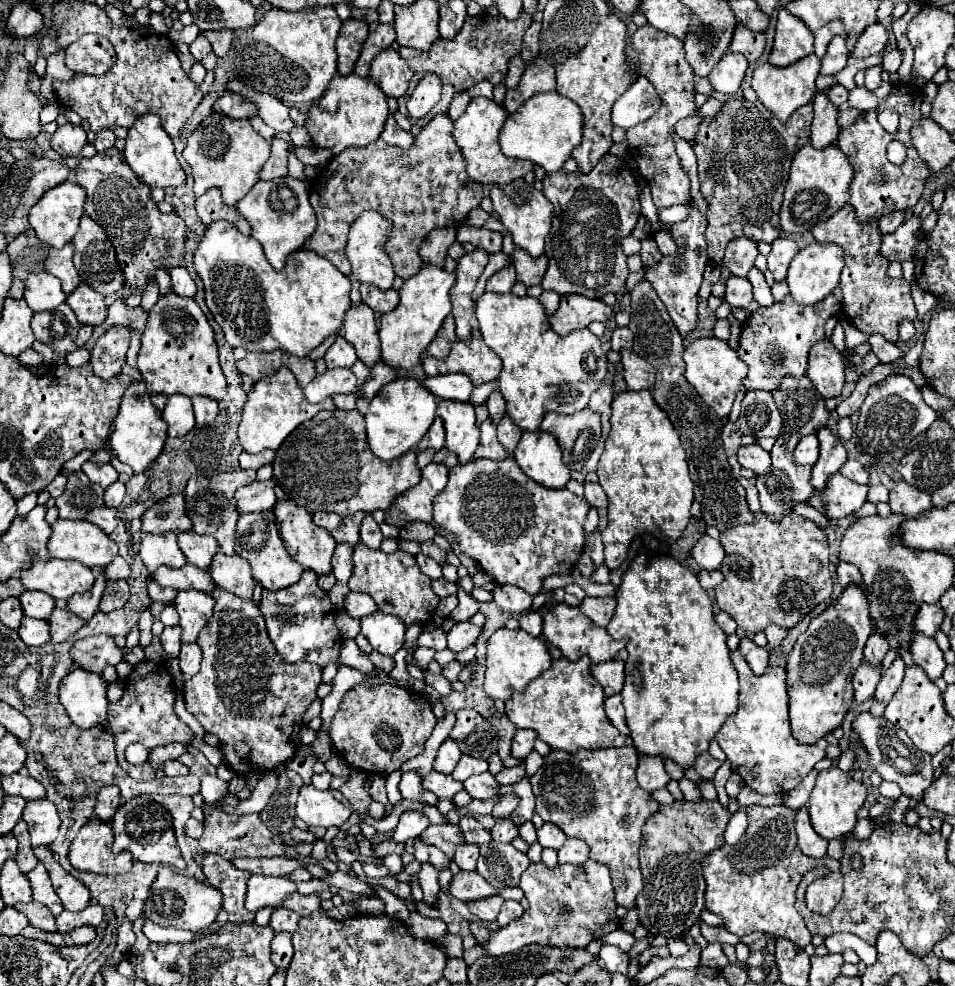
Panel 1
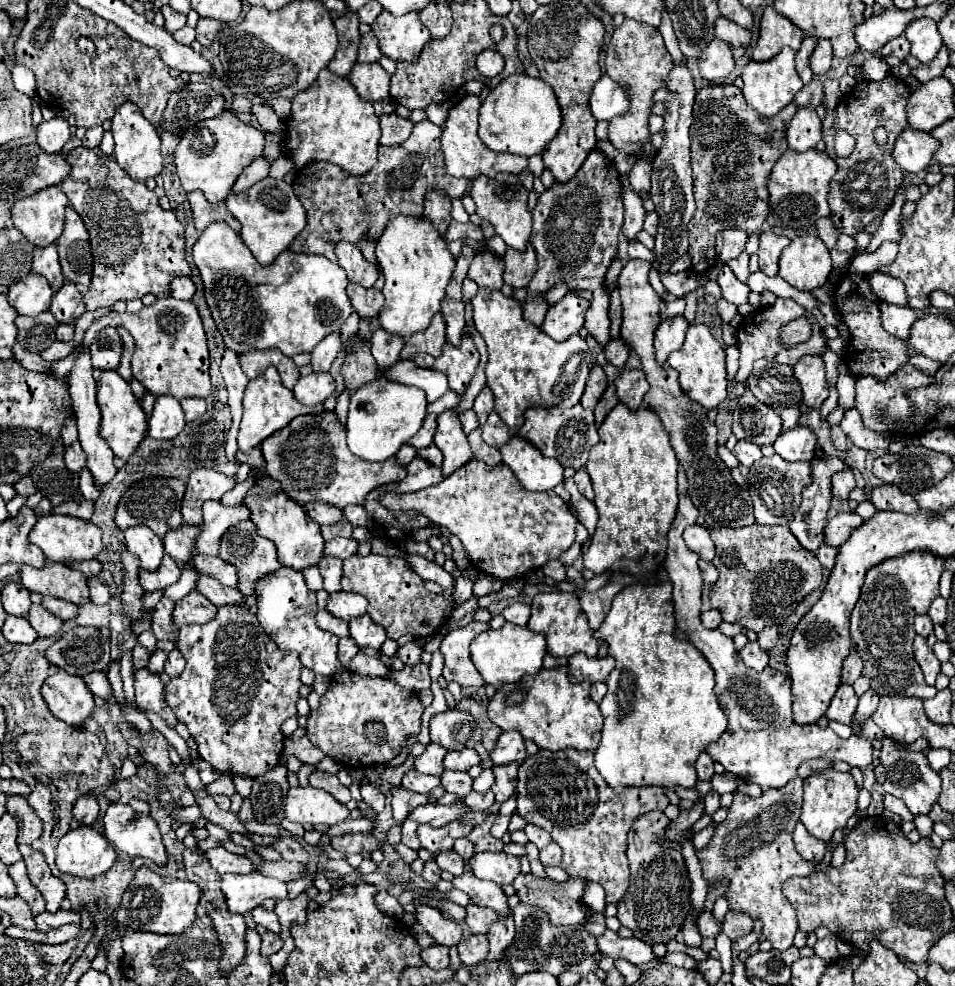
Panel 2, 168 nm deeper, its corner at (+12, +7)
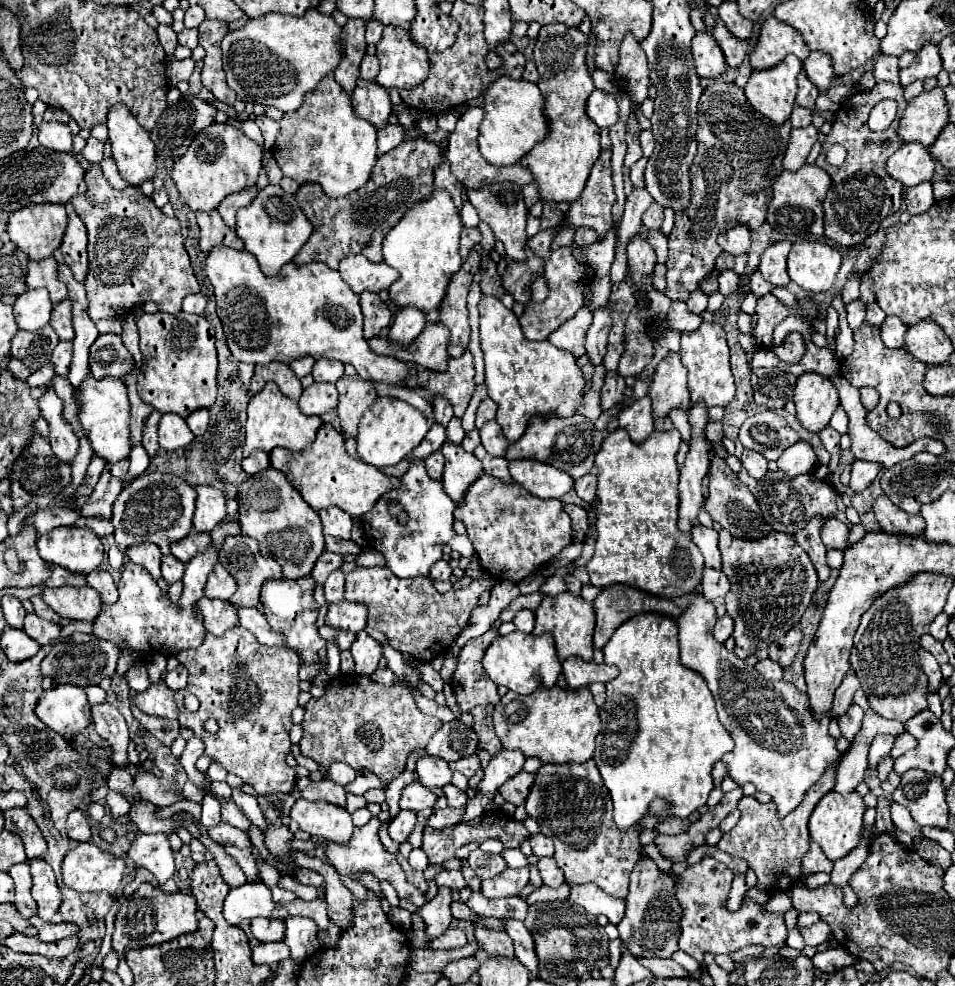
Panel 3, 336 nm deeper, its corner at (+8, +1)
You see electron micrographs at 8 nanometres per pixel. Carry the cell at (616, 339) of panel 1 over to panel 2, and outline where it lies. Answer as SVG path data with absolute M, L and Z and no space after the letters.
M619 338L619 340L611 340L611 342L607 344L607 348L605 348L605 358L607 358L607 362L613 364L615 368L623 368L627 356L629 356L629 350L625 348L625 344L623 344L621 338Z

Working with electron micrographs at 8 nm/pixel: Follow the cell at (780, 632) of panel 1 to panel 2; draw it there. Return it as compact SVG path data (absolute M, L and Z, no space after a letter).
M765 628L761 634L759 634L759 646L767 652L767 650L771 650L775 644L777 644L777 638L779 638L779 632L777 632L777 628Z

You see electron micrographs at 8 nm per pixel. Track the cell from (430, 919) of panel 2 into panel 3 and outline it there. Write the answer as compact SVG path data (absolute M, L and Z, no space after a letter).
M449 926L439 938L435 938L435 942L431 942L431 948L439 948L439 950L449 950L449 948L461 948L467 944L467 936L461 928L453 928Z

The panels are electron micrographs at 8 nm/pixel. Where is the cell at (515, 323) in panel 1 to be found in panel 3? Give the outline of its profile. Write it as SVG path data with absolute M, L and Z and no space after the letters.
M483 296L481 314L481 350L485 354L485 384L491 400L497 402L497 424L509 442L523 436L531 416L573 416L583 404L587 382L573 354L551 346L551 342L527 340L521 332L513 310L505 308L499 298Z

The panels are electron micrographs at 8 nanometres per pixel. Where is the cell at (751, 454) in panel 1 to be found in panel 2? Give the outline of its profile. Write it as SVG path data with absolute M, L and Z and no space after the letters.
M737 442L735 448L733 448L733 454L739 460L739 464L743 464L747 468L751 464L755 464L763 456L761 454L761 448L757 444L751 444L751 442Z

